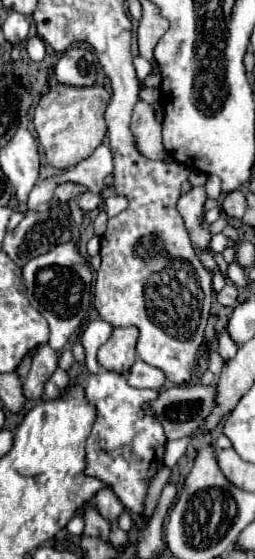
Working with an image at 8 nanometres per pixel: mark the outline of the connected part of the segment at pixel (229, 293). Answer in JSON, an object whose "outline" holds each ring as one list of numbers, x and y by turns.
{"outline":[[227,279,227,283,225,283,225,287,217,293,217,301,221,303,221,305,233,305,235,301,237,301,237,287]]}

